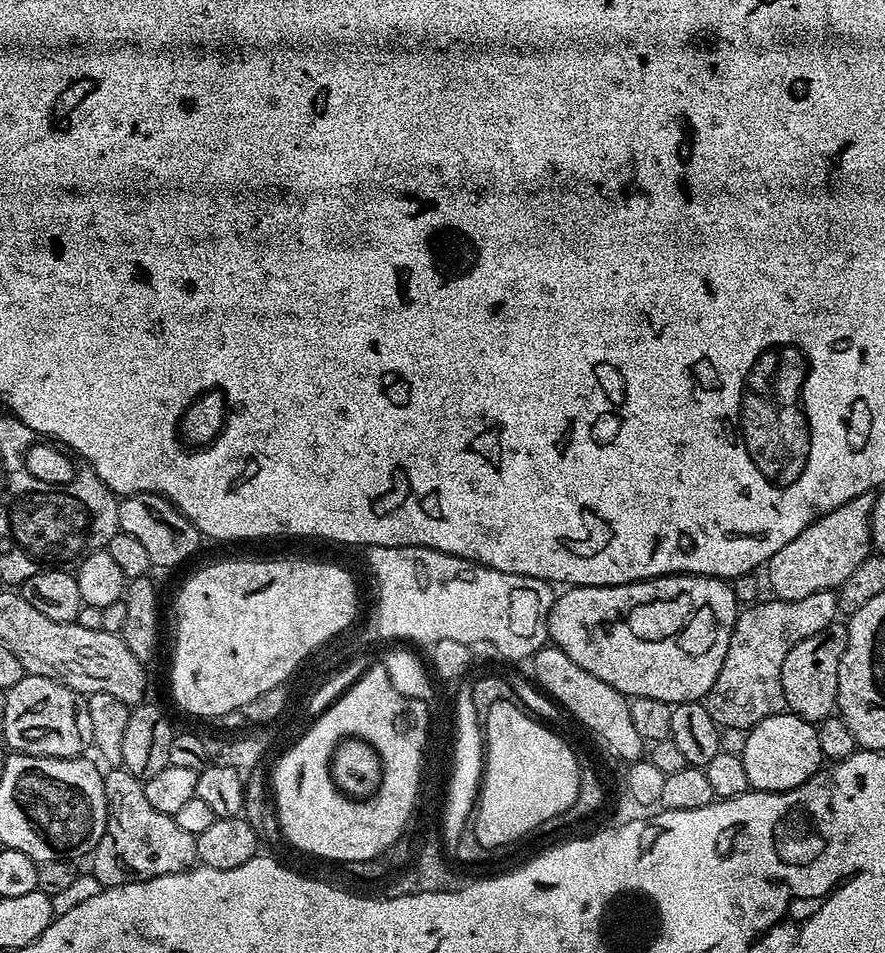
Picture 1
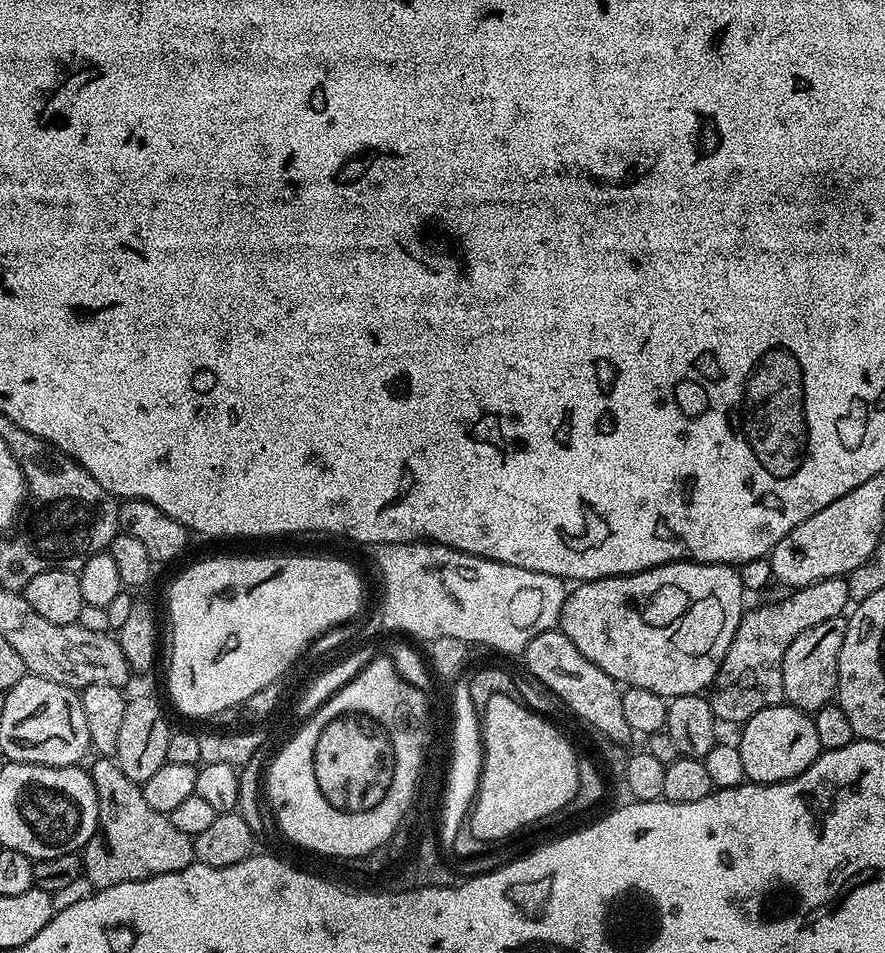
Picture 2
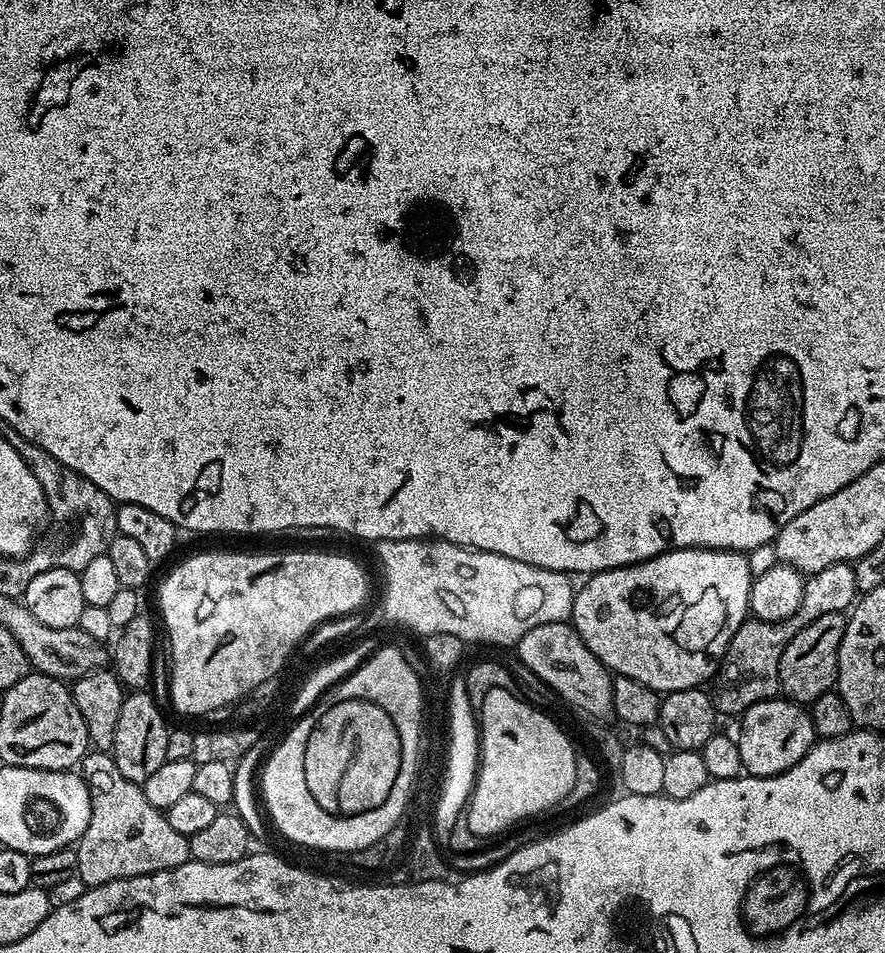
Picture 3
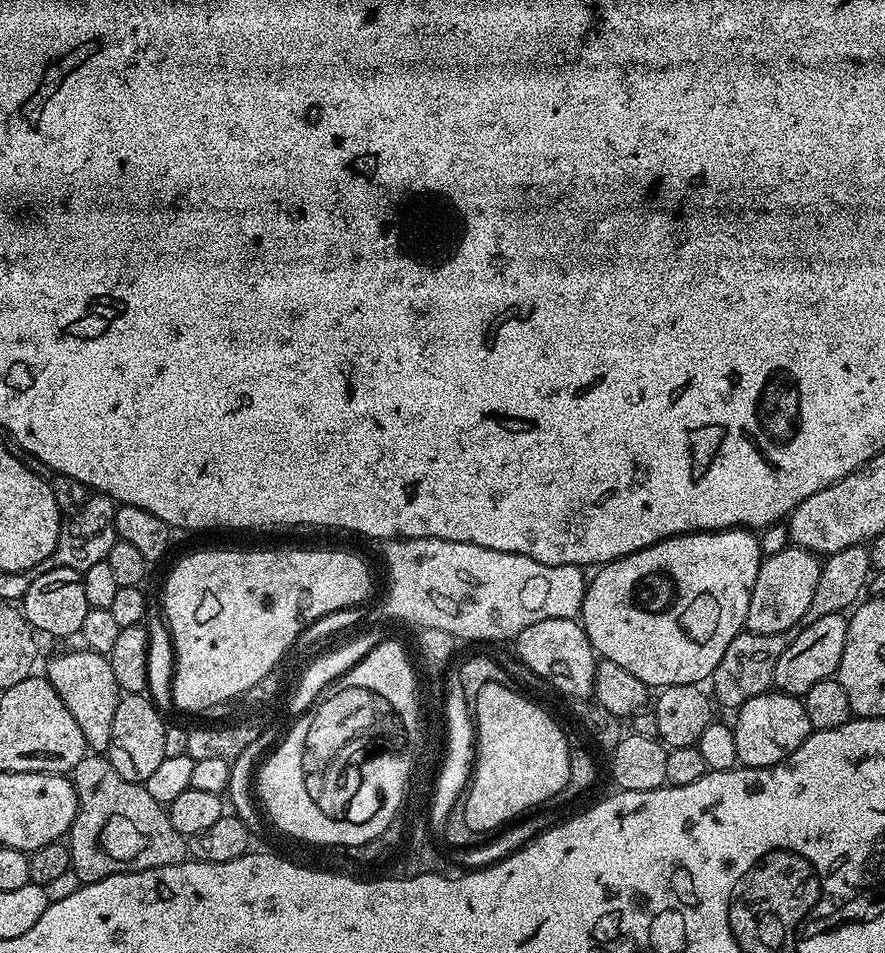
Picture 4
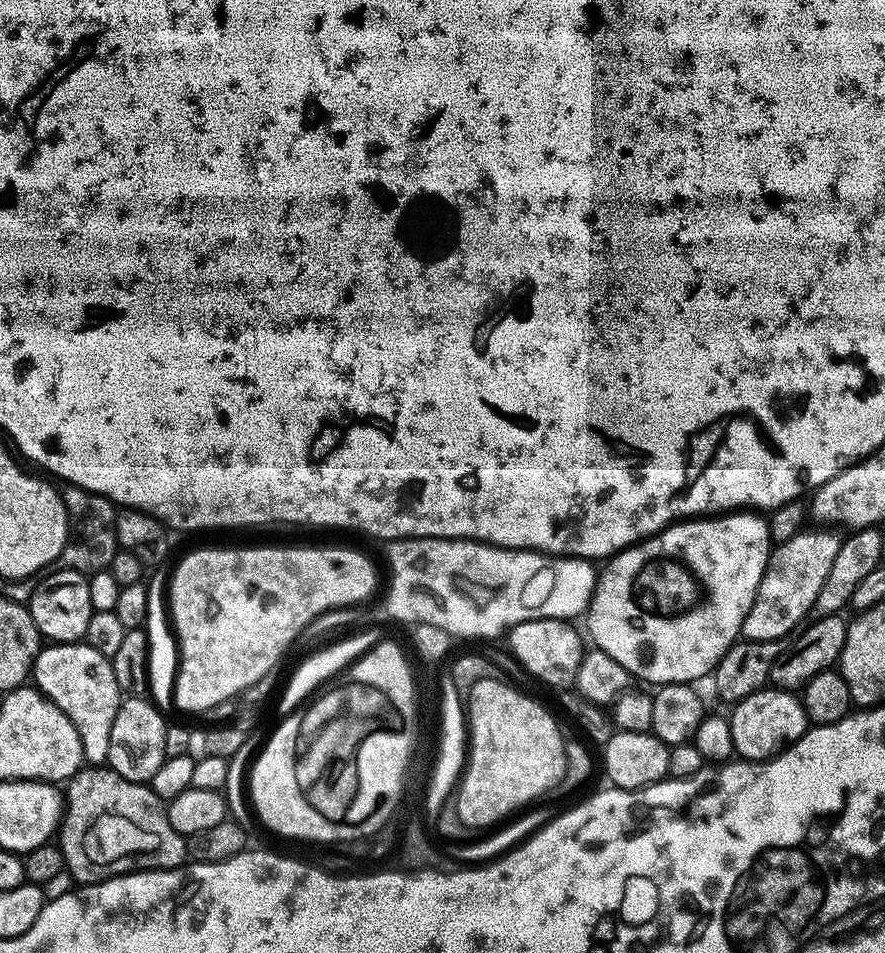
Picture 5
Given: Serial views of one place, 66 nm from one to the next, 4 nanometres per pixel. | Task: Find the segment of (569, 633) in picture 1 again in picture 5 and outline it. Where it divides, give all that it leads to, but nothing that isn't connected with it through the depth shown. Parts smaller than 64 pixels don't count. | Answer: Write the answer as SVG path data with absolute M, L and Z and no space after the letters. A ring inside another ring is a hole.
M737 510L727 514L713 514L707 518L689 518L663 528L648 540L641 540L638 544L631 544L611 557L599 569L596 578L596 589L592 600L588 604L586 621L588 620L587 639L595 648L610 654L618 666L625 668L637 681L645 680L651 686L666 684L692 684L704 675L715 673L717 664L728 653L728 649L741 639L740 625L751 608L751 603L758 593L758 584L762 581L763 571L766 570L768 556L773 550L773 542L768 533L768 521L763 515L752 510Z

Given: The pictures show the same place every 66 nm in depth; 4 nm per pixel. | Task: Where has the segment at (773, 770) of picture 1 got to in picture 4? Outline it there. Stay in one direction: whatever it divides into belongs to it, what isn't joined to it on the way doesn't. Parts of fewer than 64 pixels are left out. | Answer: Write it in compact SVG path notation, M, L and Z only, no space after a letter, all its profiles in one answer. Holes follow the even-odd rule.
M769 690L750 698L750 702L743 704L735 716L732 733L738 746L740 764L746 768L772 768L784 763L786 757L794 754L794 750L798 750L798 746L802 746L814 731L810 718L806 718L803 699L779 690Z

